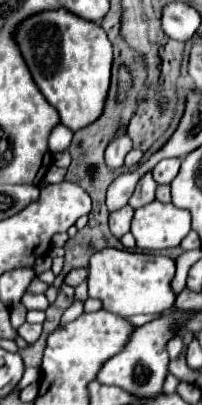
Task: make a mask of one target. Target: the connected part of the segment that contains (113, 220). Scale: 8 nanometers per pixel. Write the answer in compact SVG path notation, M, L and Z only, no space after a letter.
M123 206L121 210L109 214L109 228L111 228L115 238L121 238L123 234L129 232L129 224L133 220L133 212L135 210L131 206Z

